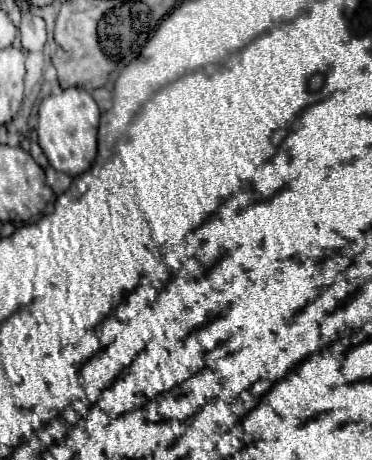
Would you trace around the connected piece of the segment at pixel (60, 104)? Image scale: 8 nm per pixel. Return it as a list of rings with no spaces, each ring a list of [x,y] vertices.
[[[82,87],[64,89],[60,95],[42,99],[38,109],[38,143],[50,165],[70,177],[88,171],[98,153],[98,123],[100,109],[92,95]]]

